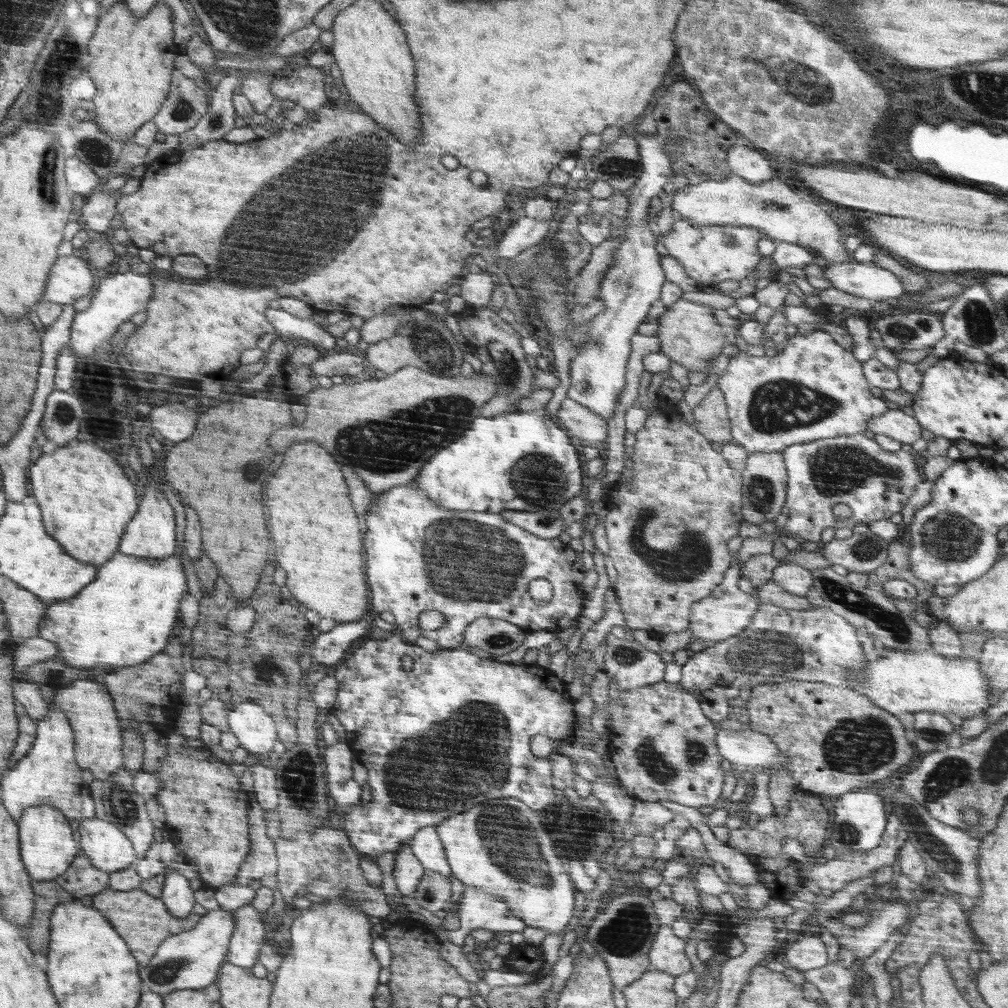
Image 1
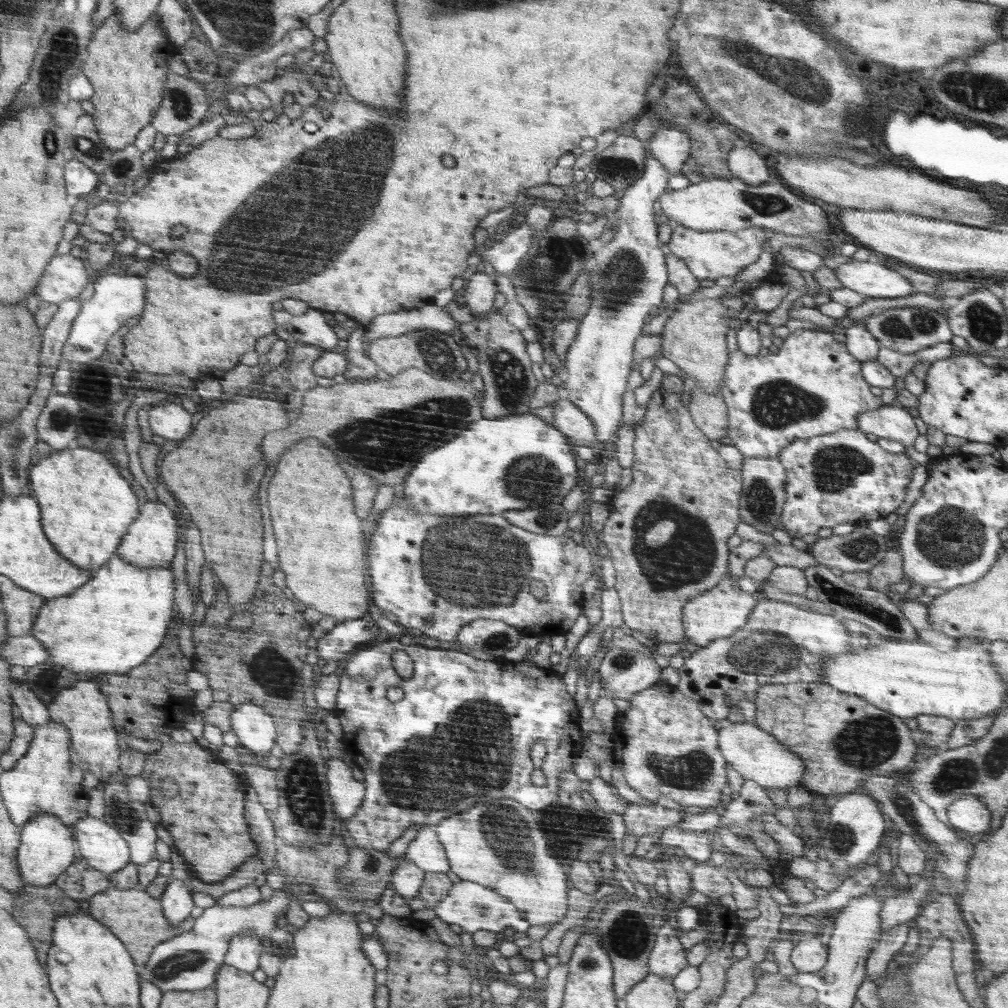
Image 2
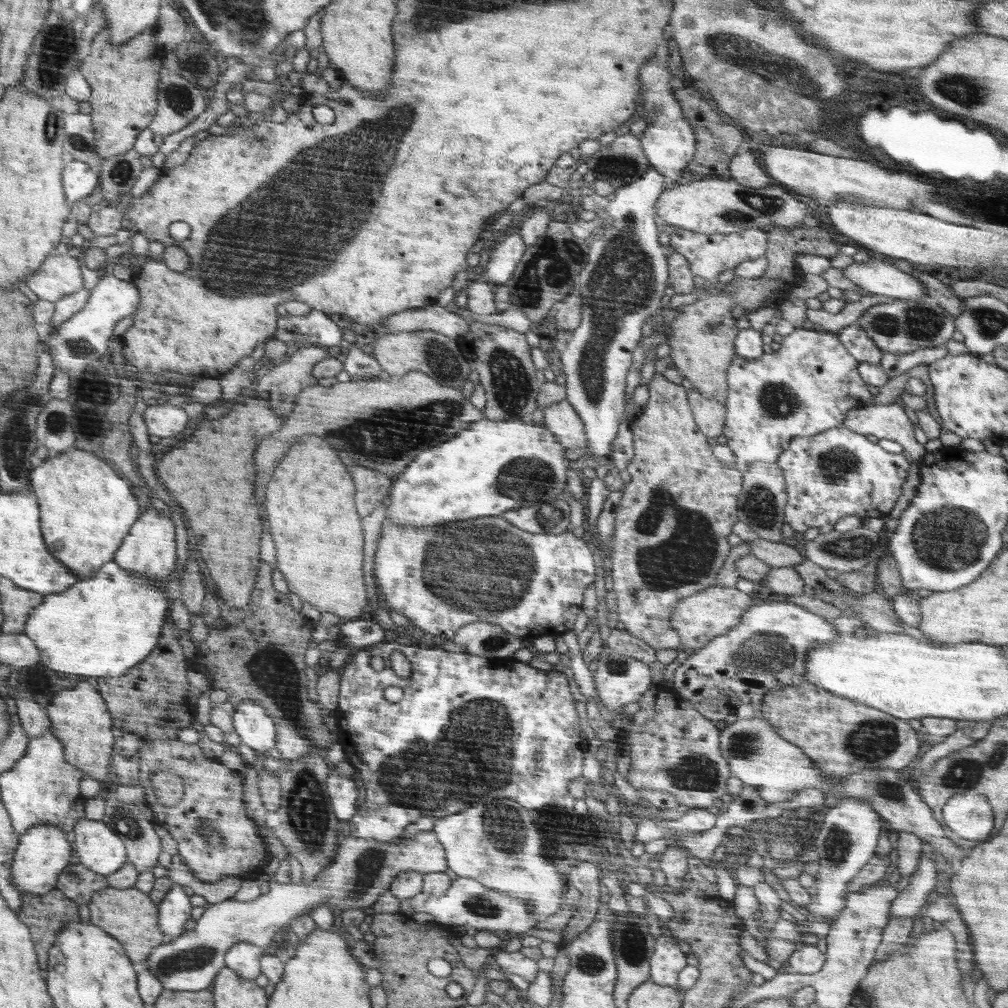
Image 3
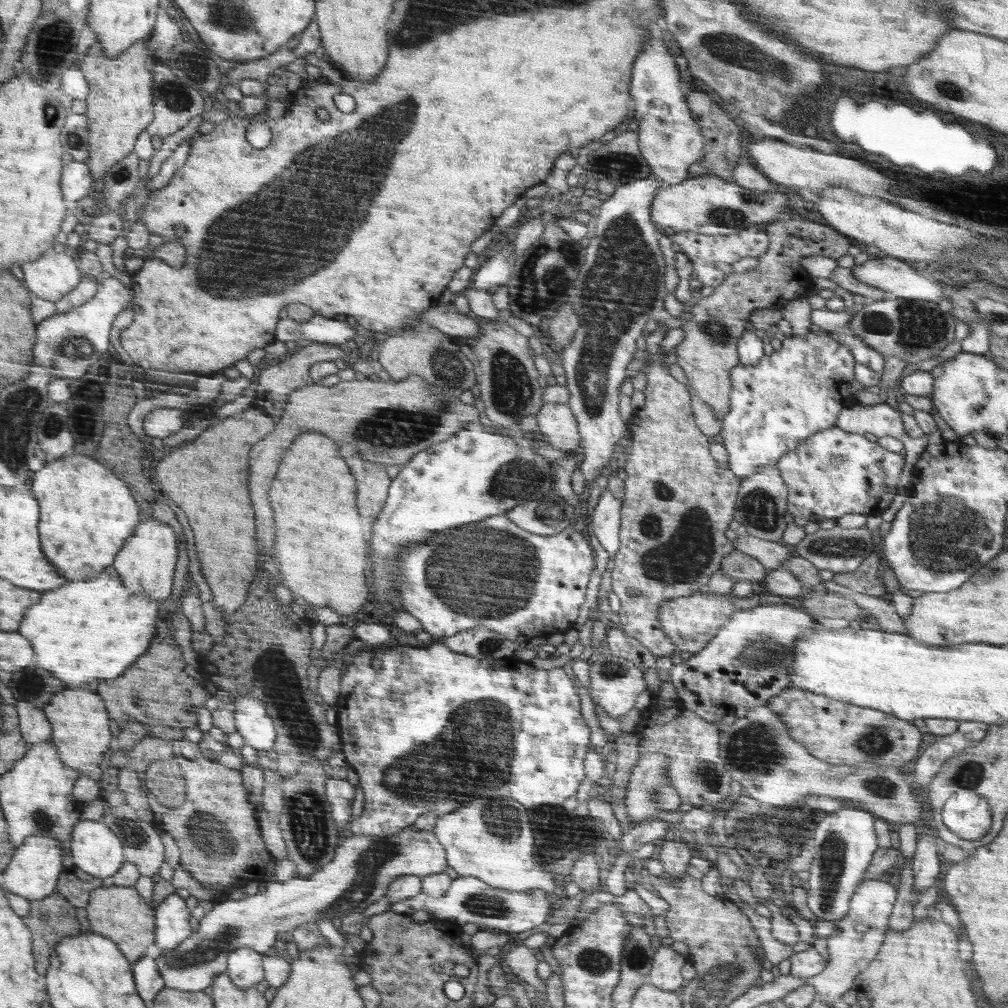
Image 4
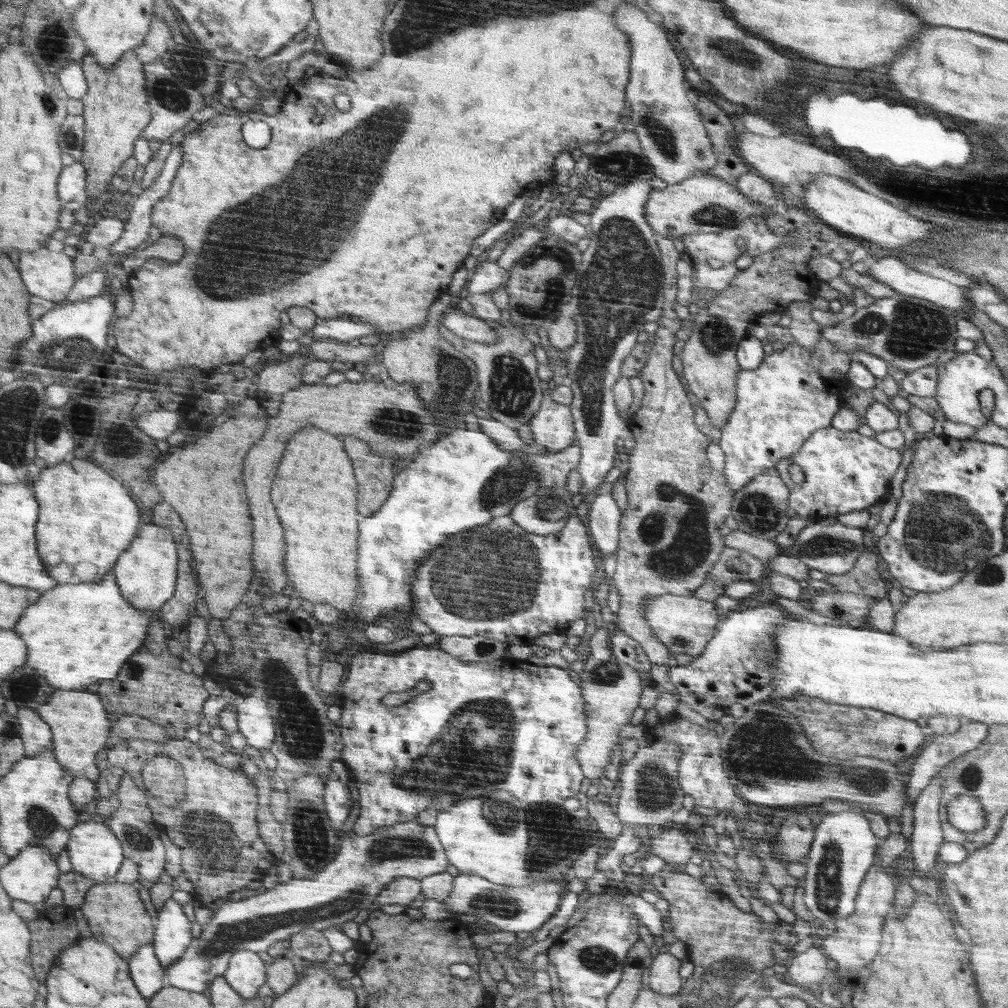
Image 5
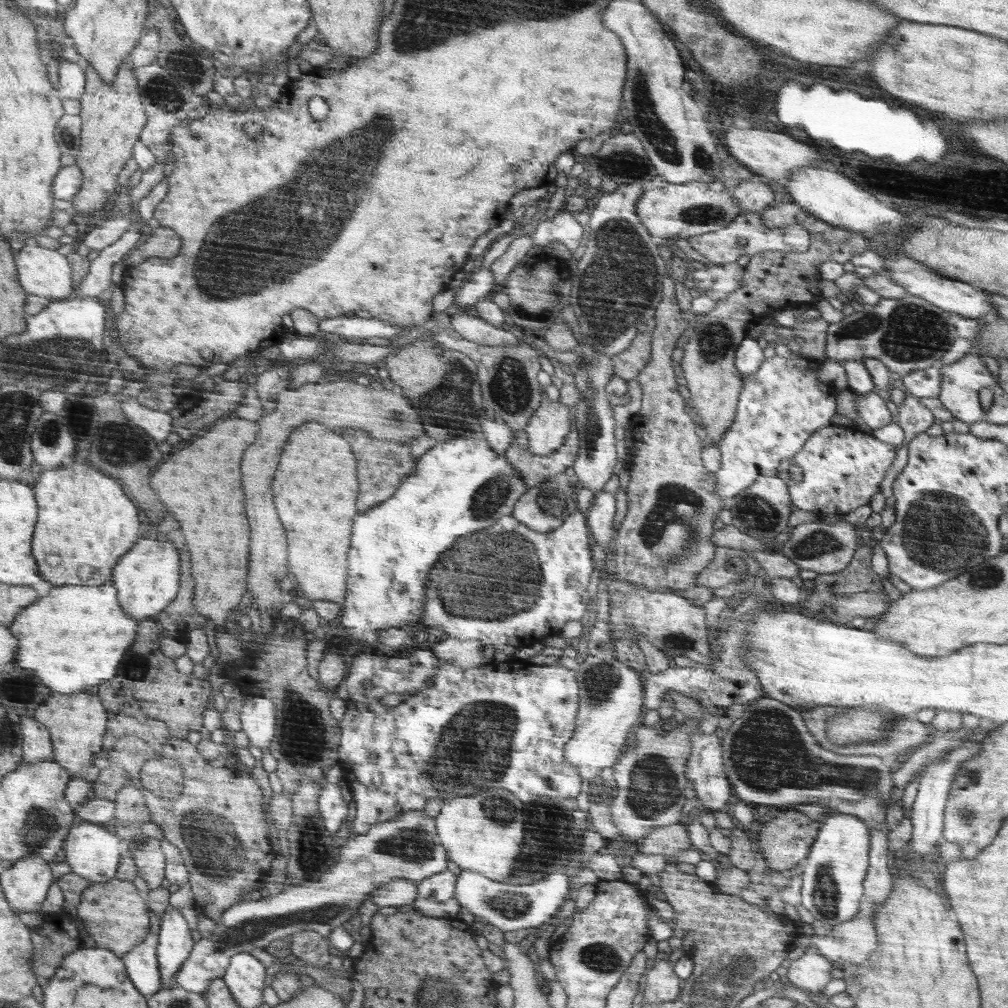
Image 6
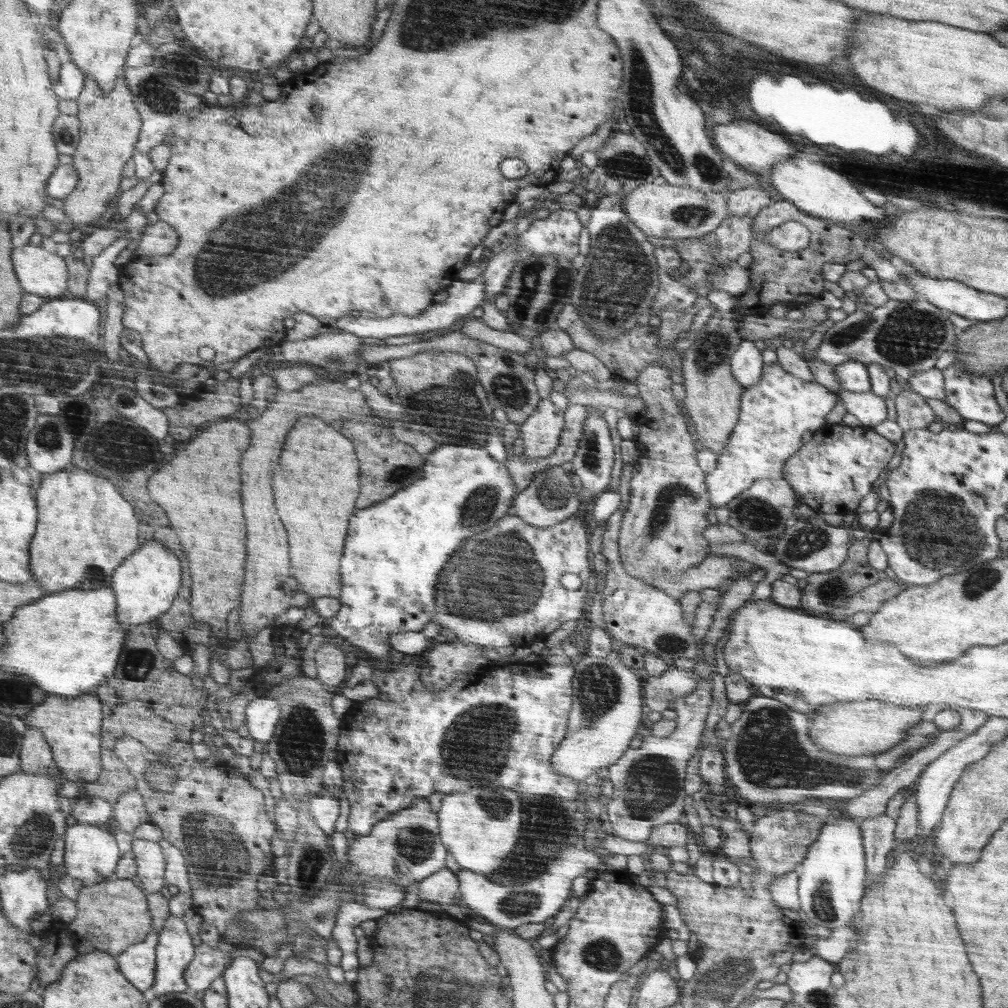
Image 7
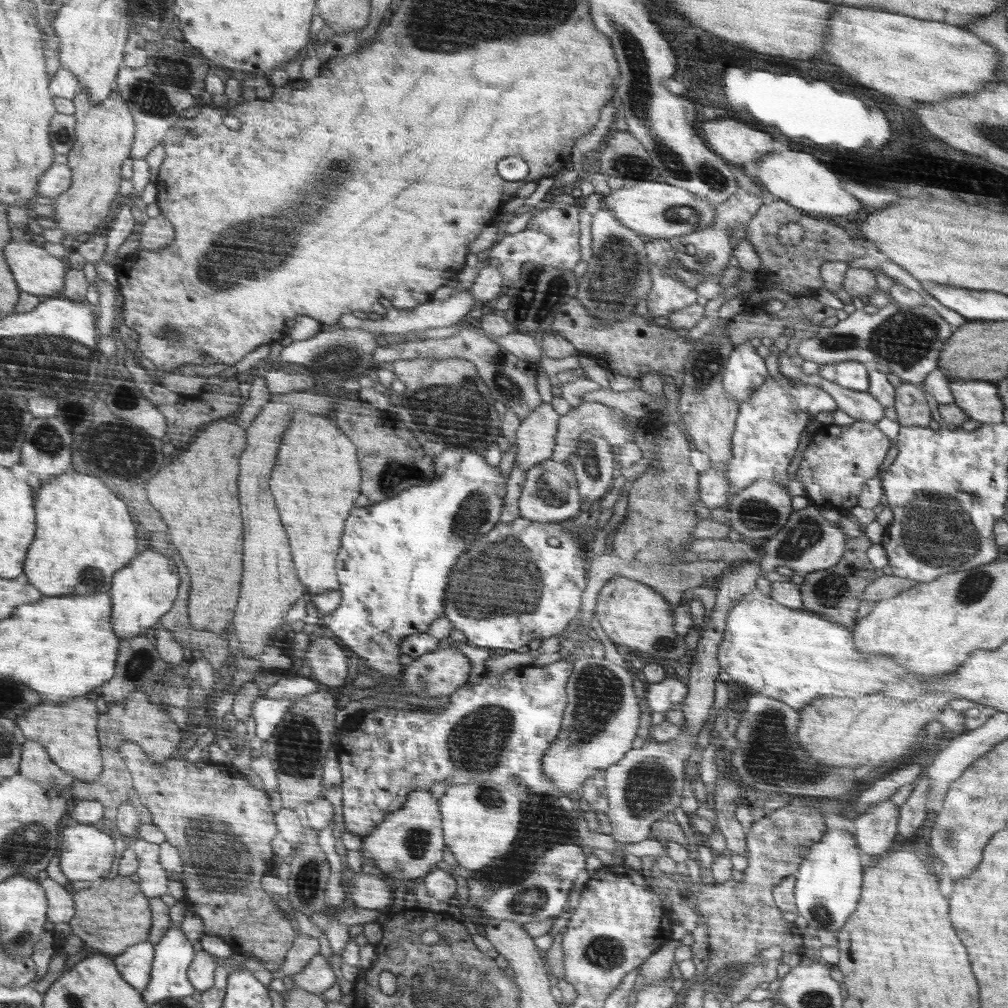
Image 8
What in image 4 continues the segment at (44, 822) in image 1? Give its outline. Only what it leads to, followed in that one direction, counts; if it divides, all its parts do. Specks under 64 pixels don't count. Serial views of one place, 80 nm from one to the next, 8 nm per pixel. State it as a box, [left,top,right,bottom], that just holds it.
[3,832,66,900]

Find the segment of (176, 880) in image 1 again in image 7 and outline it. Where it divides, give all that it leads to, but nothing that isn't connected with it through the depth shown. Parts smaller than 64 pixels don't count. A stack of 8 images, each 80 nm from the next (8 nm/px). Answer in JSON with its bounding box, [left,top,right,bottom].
[144,915,195,1000]

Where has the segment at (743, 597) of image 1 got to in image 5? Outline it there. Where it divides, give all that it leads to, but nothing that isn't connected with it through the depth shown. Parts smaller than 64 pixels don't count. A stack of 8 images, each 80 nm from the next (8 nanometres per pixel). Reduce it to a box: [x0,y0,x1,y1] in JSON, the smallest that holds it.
[643,594,718,658]

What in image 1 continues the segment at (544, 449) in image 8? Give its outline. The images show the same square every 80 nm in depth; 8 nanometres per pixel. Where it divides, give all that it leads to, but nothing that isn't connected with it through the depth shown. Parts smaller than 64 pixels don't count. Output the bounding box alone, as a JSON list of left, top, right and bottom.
[556,397,607,449]

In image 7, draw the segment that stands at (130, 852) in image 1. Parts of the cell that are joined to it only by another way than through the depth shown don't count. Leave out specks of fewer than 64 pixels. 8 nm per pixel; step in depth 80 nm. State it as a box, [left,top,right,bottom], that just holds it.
[64,823,122,885]

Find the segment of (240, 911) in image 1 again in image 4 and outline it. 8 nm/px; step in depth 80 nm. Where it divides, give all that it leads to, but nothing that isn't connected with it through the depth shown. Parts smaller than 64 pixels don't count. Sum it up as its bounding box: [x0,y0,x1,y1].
[226,947,264,989]

